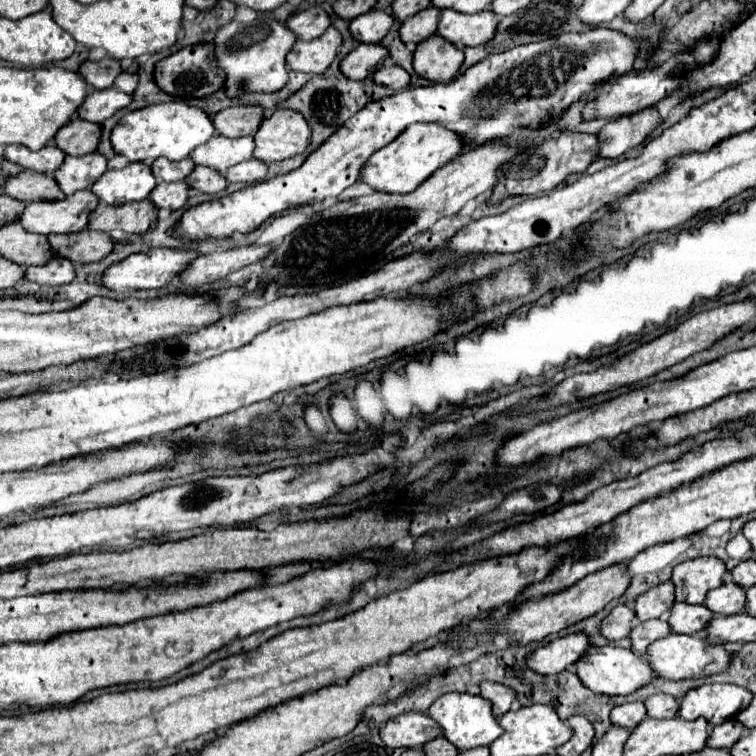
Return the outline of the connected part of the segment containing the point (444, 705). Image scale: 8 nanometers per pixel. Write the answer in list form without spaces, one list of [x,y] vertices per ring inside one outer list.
[[[450,692],[440,696],[428,708],[428,716],[444,730],[444,738],[452,742],[460,752],[476,748],[476,746],[490,746],[502,734],[502,728],[498,720],[492,716],[492,708],[488,706],[488,702],[484,702],[484,698],[480,696],[470,696],[464,692],[462,694]]]

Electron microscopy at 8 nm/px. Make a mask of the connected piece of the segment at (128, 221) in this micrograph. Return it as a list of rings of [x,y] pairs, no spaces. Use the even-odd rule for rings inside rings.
[[[128,202],[128,206],[104,206],[98,204],[96,210],[88,216],[88,230],[110,232],[114,228],[124,230],[126,234],[144,234],[156,222],[156,208],[144,202]]]

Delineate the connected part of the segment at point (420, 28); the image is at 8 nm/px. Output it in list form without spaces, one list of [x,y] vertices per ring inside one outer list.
[[[426,8],[418,14],[414,14],[412,18],[404,20],[400,26],[400,38],[402,42],[422,42],[428,36],[436,34],[436,18],[438,18],[436,8]]]

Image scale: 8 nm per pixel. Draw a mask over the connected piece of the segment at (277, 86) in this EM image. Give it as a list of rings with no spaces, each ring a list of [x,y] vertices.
[[[258,14],[258,18],[248,22],[248,24],[230,22],[228,26],[222,26],[216,32],[212,44],[214,44],[214,56],[216,56],[216,62],[218,62],[218,68],[224,70],[224,92],[226,92],[228,98],[240,100],[240,96],[246,94],[246,92],[278,92],[278,90],[282,90],[286,86],[288,68],[286,68],[284,56],[296,44],[296,36],[284,24],[276,22],[272,16]]]

